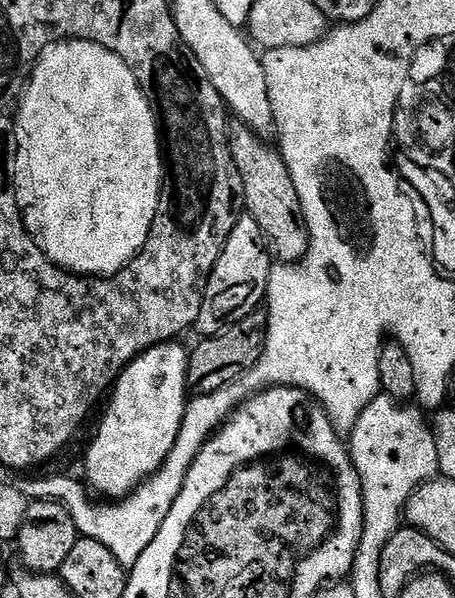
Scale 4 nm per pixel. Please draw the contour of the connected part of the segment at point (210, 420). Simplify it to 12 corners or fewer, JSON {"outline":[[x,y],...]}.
{"outline":[[251,375],[193,395],[174,450],[135,492],[95,504],[68,476],[19,481],[131,570],[208,437],[253,395]]}

